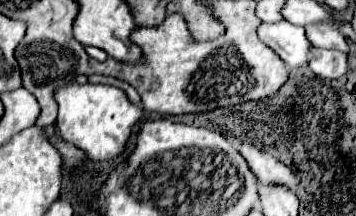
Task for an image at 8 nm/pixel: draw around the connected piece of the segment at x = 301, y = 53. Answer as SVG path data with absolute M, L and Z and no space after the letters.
M288 21L278 23L262 23L258 27L258 39L266 43L278 57L290 67L304 67L310 59L310 41L306 33L298 25L290 25Z

